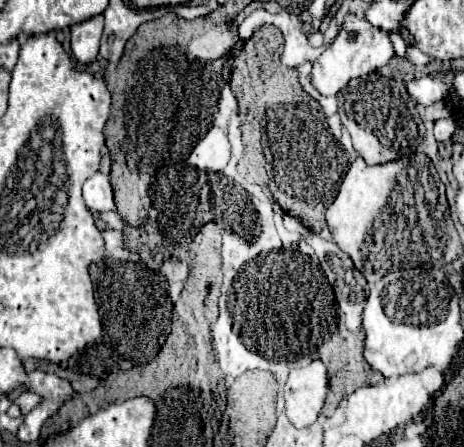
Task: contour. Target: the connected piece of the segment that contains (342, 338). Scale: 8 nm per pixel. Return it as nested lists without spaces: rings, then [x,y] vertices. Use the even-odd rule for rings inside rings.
[[[337,328],[333,332],[333,336],[323,342],[317,350],[319,360],[327,366],[327,374],[329,374],[329,392],[327,392],[321,415],[329,416],[333,414],[339,402],[349,396],[351,392],[355,392],[361,386],[371,386],[382,383],[384,381],[381,373],[371,370],[369,364],[363,358],[363,340],[365,340],[365,332],[361,328],[357,332],[349,332],[345,328]]]

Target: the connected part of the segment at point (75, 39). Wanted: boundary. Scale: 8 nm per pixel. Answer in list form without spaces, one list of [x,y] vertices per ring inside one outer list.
[[[93,16],[85,22],[71,26],[71,50],[79,64],[91,64],[99,52],[99,40],[103,32],[103,16]]]

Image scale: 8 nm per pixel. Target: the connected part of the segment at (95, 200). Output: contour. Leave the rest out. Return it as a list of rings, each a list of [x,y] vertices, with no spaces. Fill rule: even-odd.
[[[93,174],[85,184],[83,184],[83,200],[89,206],[91,212],[107,212],[115,210],[113,202],[113,190],[109,184],[107,174]]]

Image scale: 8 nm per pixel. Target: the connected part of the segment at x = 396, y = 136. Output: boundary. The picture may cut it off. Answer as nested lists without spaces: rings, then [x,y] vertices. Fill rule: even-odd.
[[[369,74],[365,78],[351,80],[337,94],[337,98],[341,122],[353,138],[353,148],[357,156],[361,156],[367,166],[395,162],[415,152],[419,144],[417,112],[413,110],[415,102],[407,94],[403,82],[385,78],[381,74]]]

